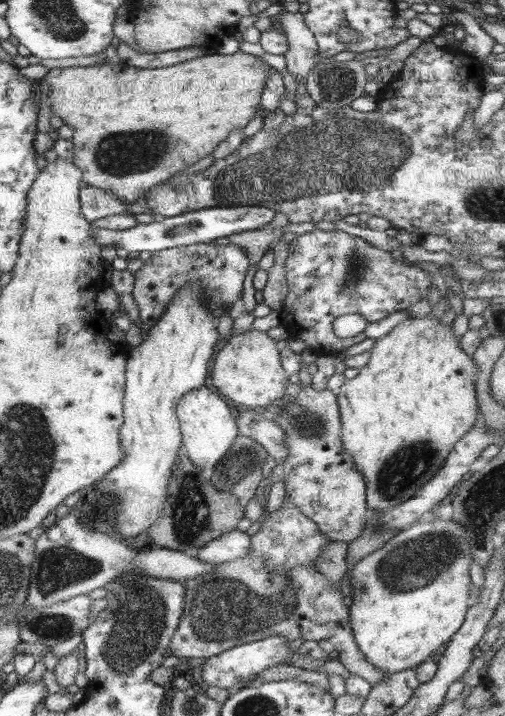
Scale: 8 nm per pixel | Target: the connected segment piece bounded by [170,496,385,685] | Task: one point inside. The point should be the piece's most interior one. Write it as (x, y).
(276, 590)

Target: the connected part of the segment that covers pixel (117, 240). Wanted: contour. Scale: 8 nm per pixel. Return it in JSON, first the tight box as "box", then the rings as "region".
{"box":[91,206,276,253],"region":[[[227,206],[210,207],[179,214],[178,216],[163,217],[154,222],[136,226],[126,230],[106,230],[91,226],[93,237],[99,242],[101,248],[108,244],[124,248],[128,252],[155,253],[162,249],[185,247],[193,244],[211,243],[216,238],[228,237],[230,234],[256,230],[272,222],[276,211],[266,206]]]}

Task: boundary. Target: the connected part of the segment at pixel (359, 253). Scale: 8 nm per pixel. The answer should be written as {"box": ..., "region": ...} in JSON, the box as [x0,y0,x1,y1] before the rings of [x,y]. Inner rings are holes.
{"box":[280,228,434,355],"region":[[[315,228],[312,232],[298,235],[289,244],[289,250],[285,262],[289,291],[280,311],[280,319],[282,319],[280,324],[288,331],[291,338],[304,340],[307,348],[313,352],[322,350],[328,352],[328,355],[335,355],[363,342],[367,338],[364,334],[351,338],[338,338],[334,334],[334,320],[344,314],[360,314],[368,324],[379,322],[390,314],[406,310],[426,299],[434,279],[430,272],[420,266],[408,265],[403,260],[394,258],[390,251],[380,249],[364,238],[338,229],[329,232]]]}

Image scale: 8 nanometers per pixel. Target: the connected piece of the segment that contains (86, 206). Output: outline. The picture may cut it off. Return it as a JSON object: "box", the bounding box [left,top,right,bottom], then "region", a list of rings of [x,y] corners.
{"box":[79,185,129,222],"region":[[[88,185],[79,190],[81,213],[92,222],[115,214],[128,214],[129,204],[121,201],[111,191]]]}

